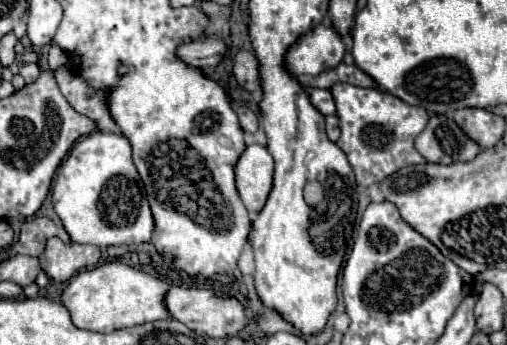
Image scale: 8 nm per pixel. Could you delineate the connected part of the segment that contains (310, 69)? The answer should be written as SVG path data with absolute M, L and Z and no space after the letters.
M321 23L321 25L317 25L311 33L305 33L305 35L287 51L287 55L285 55L285 65L289 67L289 71L291 71L293 75L313 75L313 77L315 77L315 75L319 75L319 73L323 73L323 71L327 71L327 69L337 67L337 65L341 63L345 51L347 51L347 47L343 45L341 35L339 35L331 25Z

